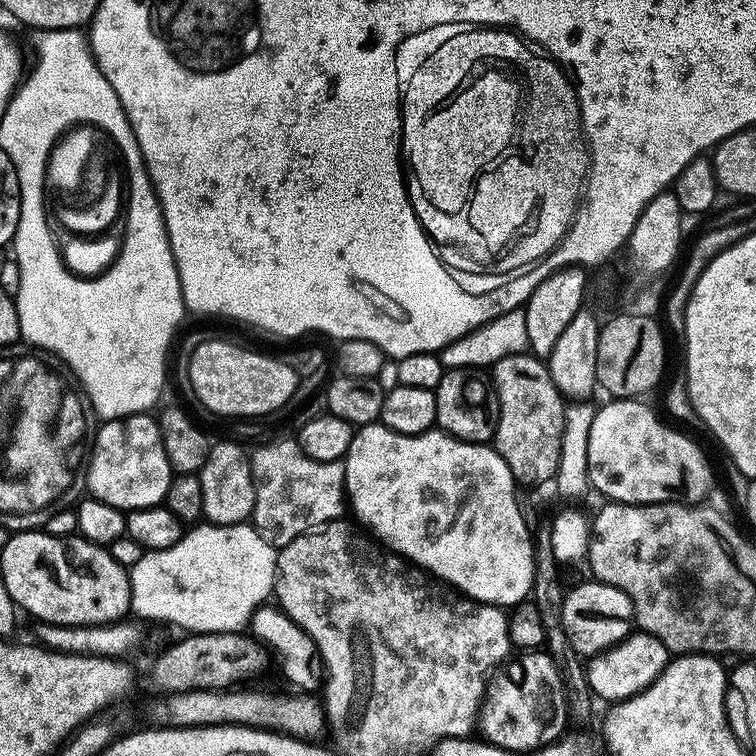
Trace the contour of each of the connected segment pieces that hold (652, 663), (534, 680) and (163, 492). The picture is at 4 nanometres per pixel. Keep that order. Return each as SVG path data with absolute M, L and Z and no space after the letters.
M636 630L621 644L616 644L587 661L586 683L593 697L601 696L607 702L629 700L632 696L645 692L663 674L669 659L666 646L662 646L658 638Z
M544 650L525 651L524 677L520 685L504 680L496 689L491 689L486 704L488 716L488 740L509 754L531 753L532 749L553 744L565 735L564 727L570 724L570 696L562 668Z
M141 414L109 420L99 426L92 461L88 464L88 488L92 491L89 493L121 510L163 505L174 479L174 469L164 449L159 423L151 415Z

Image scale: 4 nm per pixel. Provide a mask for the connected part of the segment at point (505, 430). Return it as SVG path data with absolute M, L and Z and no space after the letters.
M522 351L501 358L491 366L490 373L490 383L500 404L494 437L496 453L510 466L521 485L531 486L553 479L559 470L566 400L555 385L547 363L539 356Z

